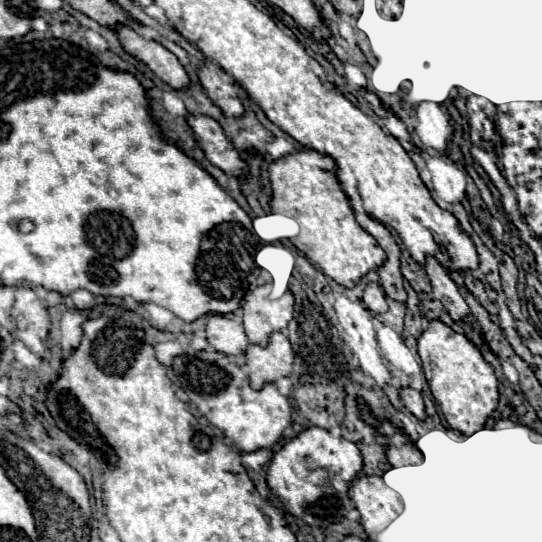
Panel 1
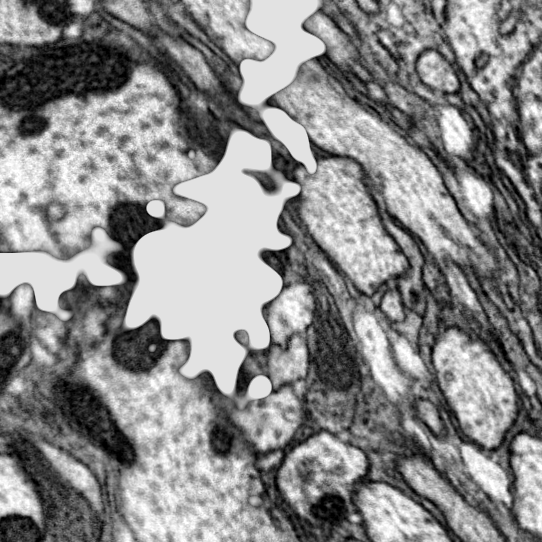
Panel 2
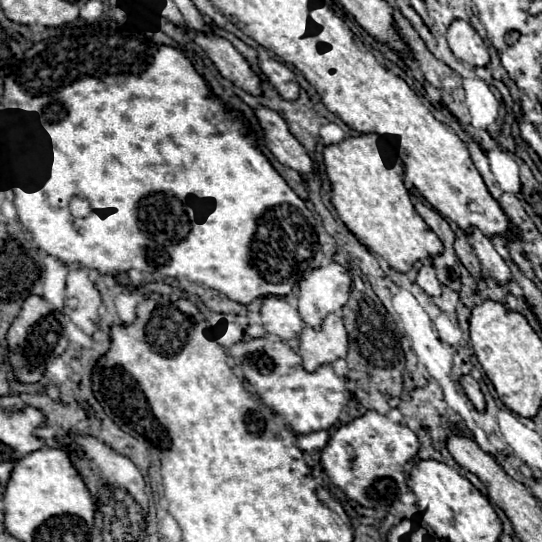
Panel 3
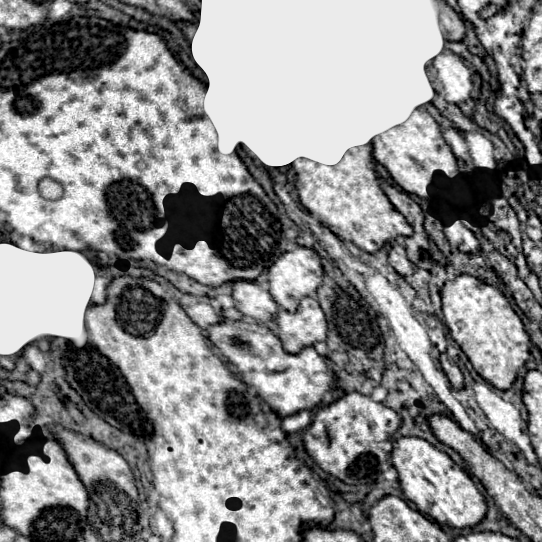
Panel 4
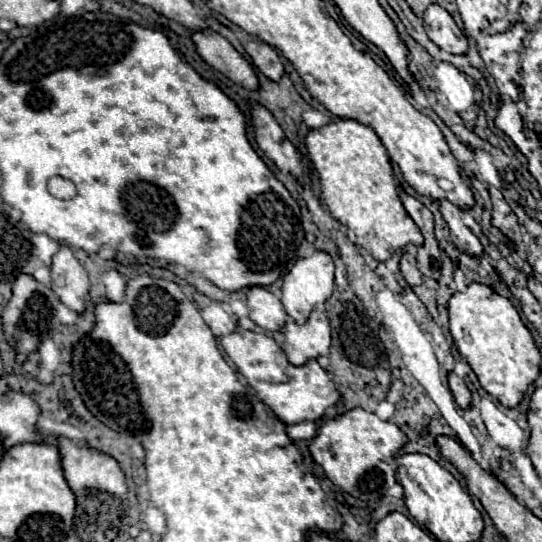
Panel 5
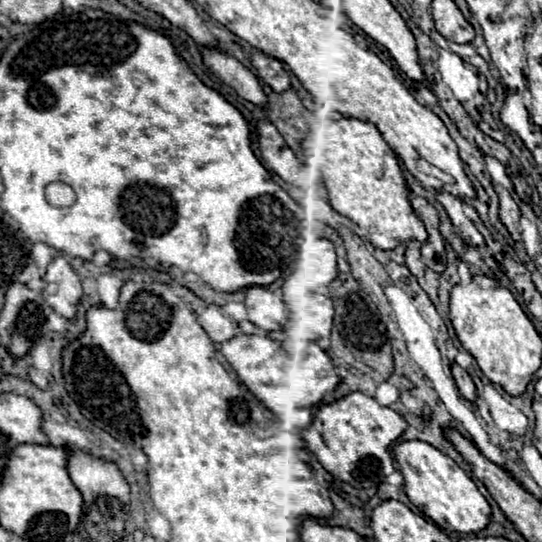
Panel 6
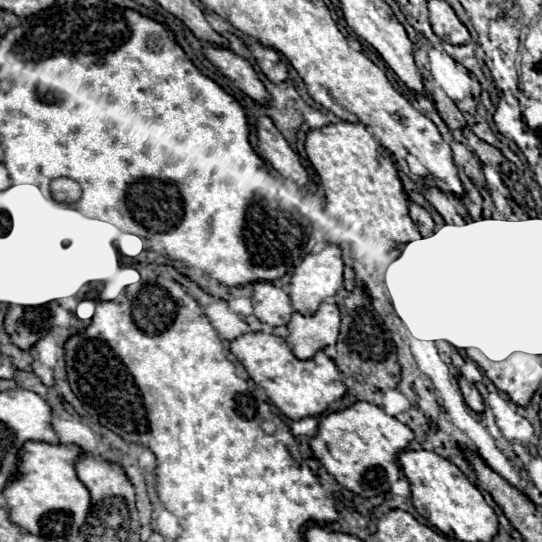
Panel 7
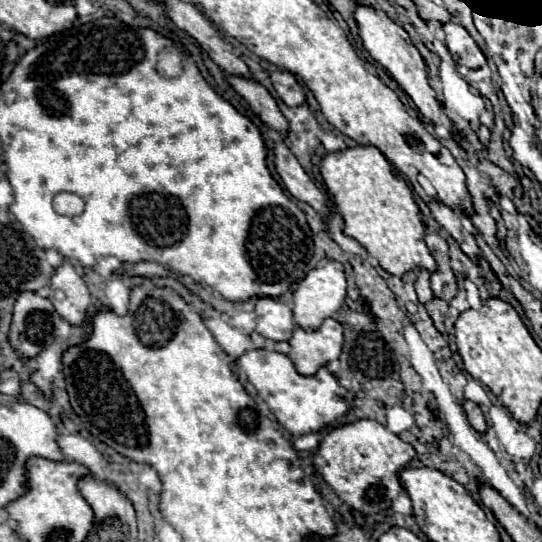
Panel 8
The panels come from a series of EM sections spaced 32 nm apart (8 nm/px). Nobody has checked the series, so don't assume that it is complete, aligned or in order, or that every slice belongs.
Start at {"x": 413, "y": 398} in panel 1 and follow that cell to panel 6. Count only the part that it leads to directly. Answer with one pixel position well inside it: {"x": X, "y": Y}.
{"x": 463, "y": 381}

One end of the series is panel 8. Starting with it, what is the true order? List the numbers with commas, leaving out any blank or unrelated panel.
8, 7, 6, 5, 4, 3, 2, 1

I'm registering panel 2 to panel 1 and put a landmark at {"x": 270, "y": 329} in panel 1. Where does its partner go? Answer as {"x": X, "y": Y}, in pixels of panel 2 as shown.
{"x": 290, "y": 332}

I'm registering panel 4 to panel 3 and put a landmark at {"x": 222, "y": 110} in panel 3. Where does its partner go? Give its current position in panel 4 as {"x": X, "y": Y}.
{"x": 194, "y": 93}

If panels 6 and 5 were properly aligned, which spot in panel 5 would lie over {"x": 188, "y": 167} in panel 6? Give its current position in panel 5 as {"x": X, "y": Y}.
{"x": 189, "y": 164}

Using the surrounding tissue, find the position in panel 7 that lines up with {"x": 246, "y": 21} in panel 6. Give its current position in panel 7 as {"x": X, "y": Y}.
{"x": 240, "y": 12}

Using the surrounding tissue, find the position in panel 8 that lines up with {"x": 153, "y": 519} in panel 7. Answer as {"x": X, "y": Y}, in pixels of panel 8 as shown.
{"x": 153, "y": 536}

